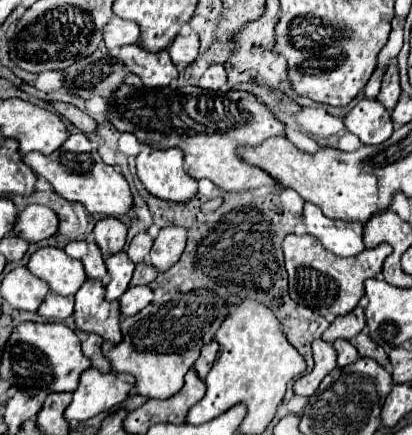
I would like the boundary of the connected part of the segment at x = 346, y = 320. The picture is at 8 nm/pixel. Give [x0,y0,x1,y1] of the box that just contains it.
[322,305,366,343]

